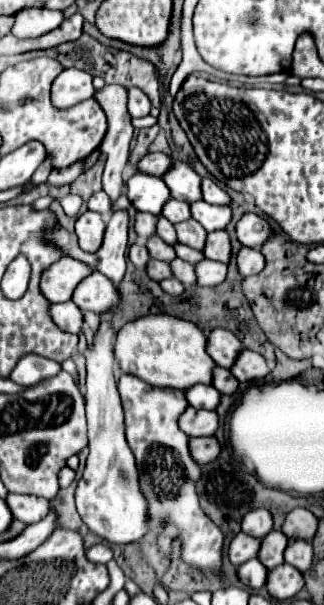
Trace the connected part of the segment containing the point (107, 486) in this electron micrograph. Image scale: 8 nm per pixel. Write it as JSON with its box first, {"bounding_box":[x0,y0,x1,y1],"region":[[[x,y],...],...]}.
{"bounding_box":[75,320,151,544],"region":[[[101,320],[99,330],[95,334],[95,342],[87,352],[87,392],[85,392],[85,410],[87,410],[87,434],[89,434],[89,456],[85,462],[85,470],[75,488],[75,506],[79,516],[89,516],[89,530],[99,532],[99,536],[111,544],[131,544],[141,540],[151,524],[147,514],[145,496],[141,496],[137,484],[137,462],[133,460],[133,452],[125,440],[125,424],[123,424],[123,408],[119,400],[117,382],[113,378],[113,338],[115,330],[111,322]]]}

